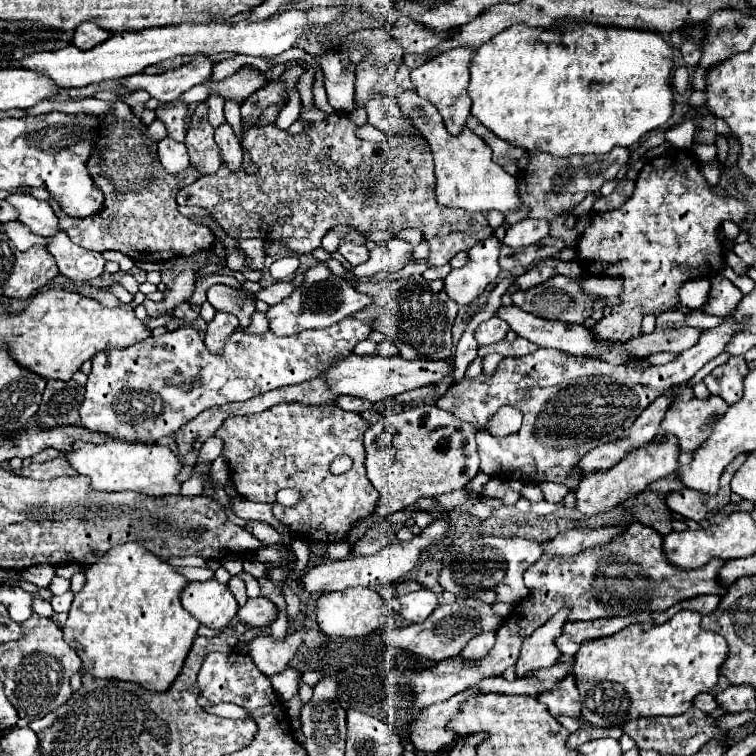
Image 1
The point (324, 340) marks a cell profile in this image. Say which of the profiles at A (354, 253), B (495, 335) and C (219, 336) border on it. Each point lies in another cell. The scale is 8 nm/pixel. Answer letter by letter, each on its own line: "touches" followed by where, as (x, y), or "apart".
A: apart
B: apart
C: touches (222, 347)

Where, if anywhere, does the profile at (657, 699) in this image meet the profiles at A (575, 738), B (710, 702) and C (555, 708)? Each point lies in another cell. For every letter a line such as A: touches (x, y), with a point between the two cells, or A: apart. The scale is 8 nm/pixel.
A: touches (602, 726)
B: touches (697, 696)
C: touches (578, 692)

